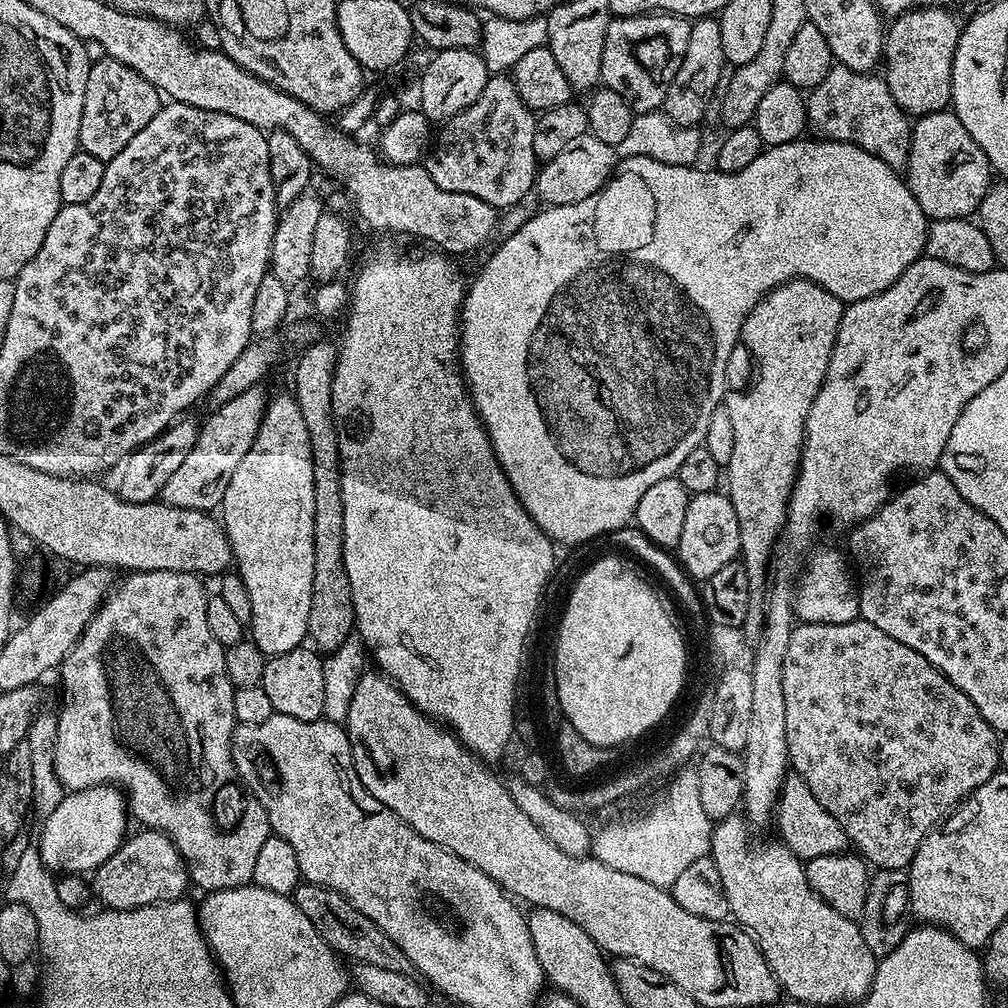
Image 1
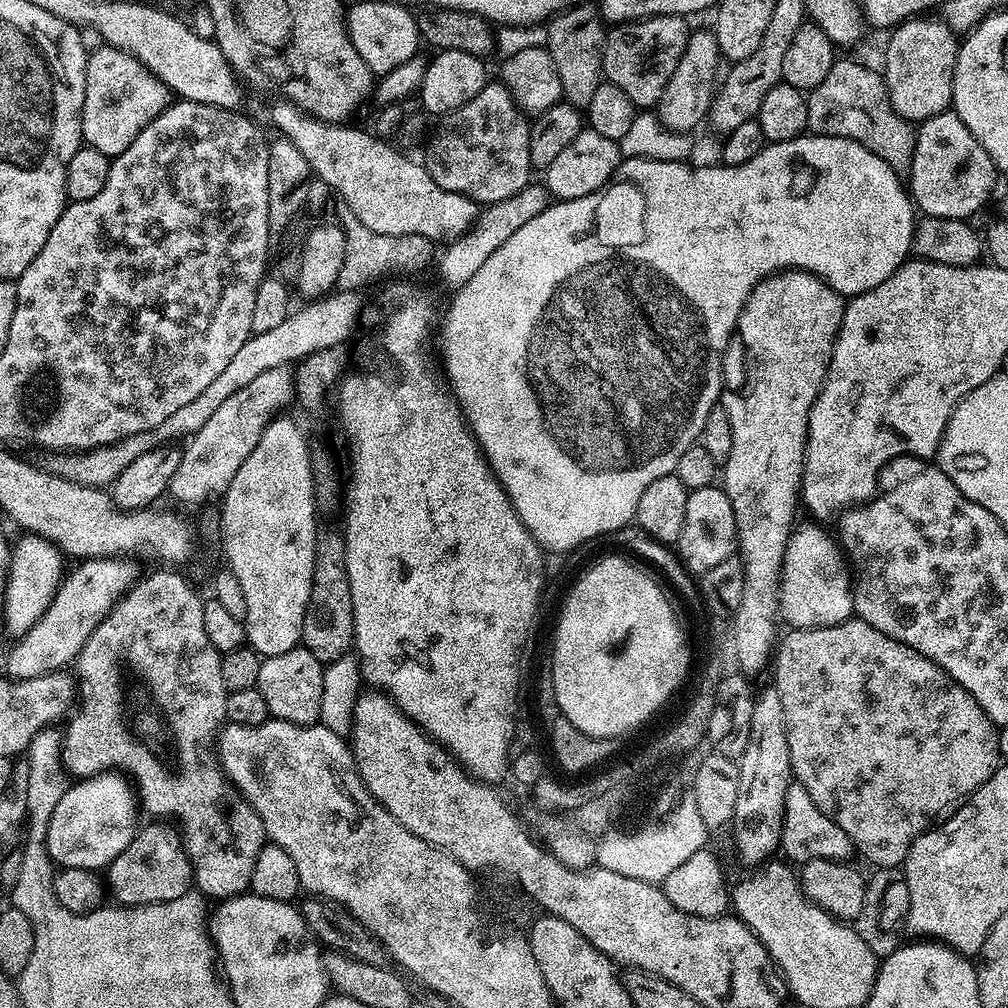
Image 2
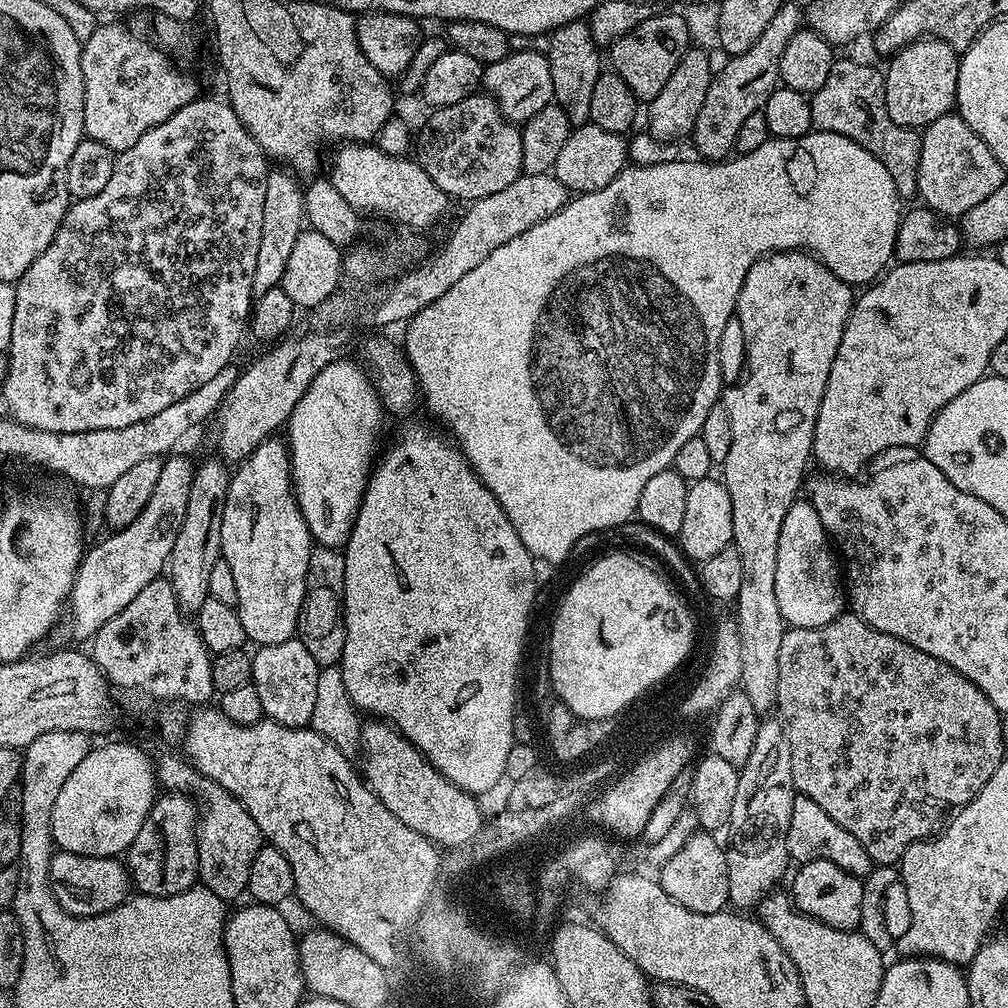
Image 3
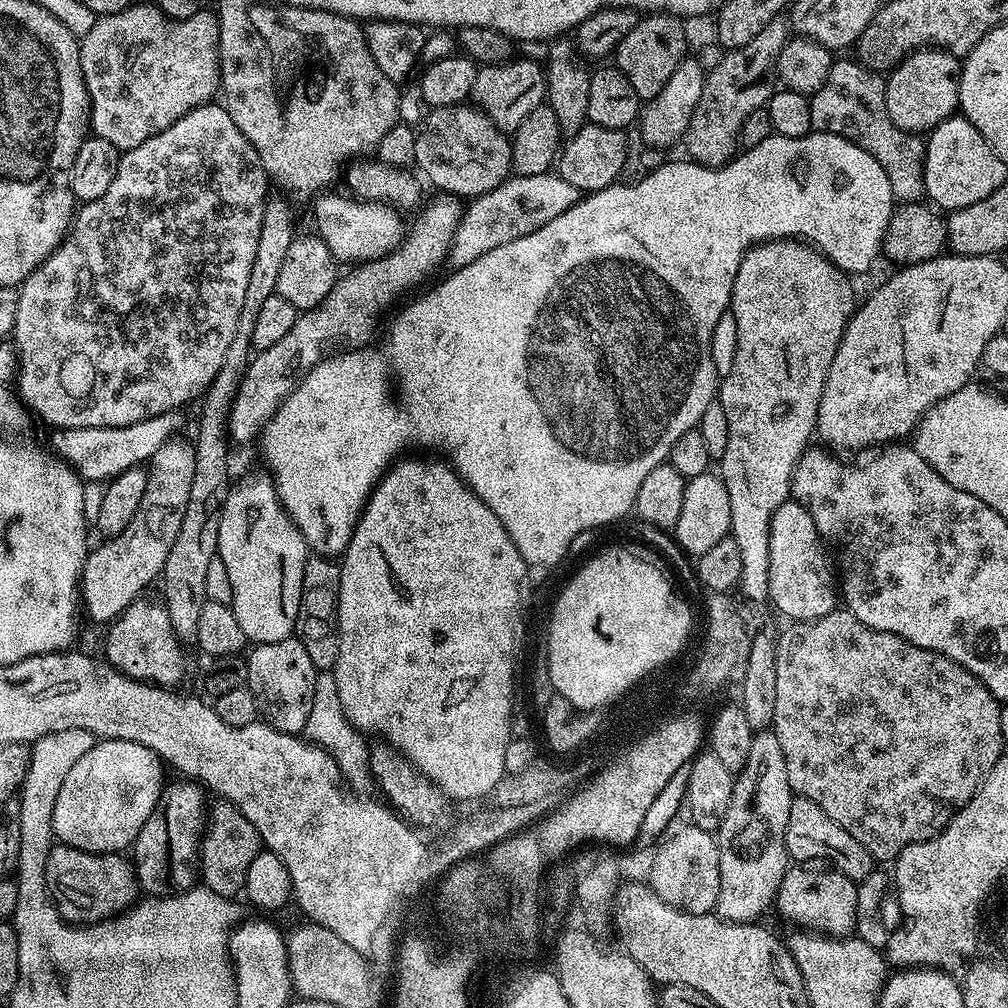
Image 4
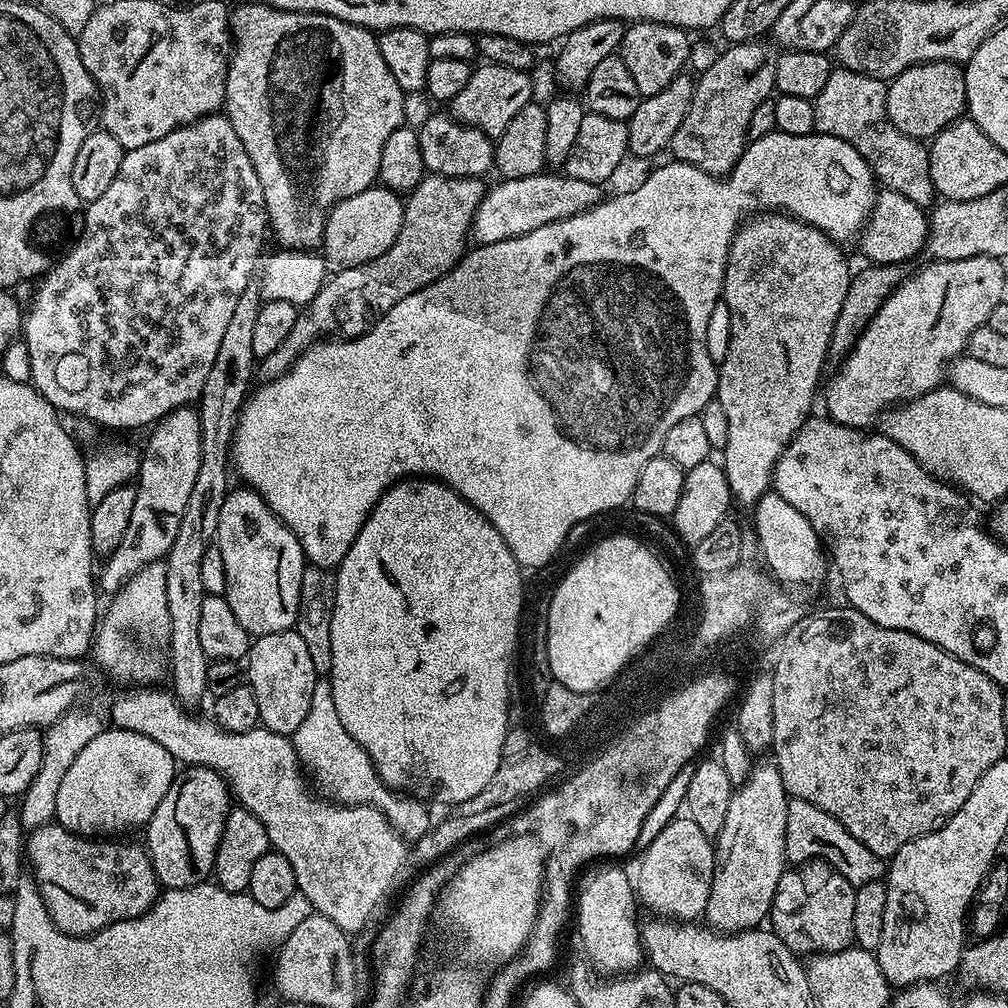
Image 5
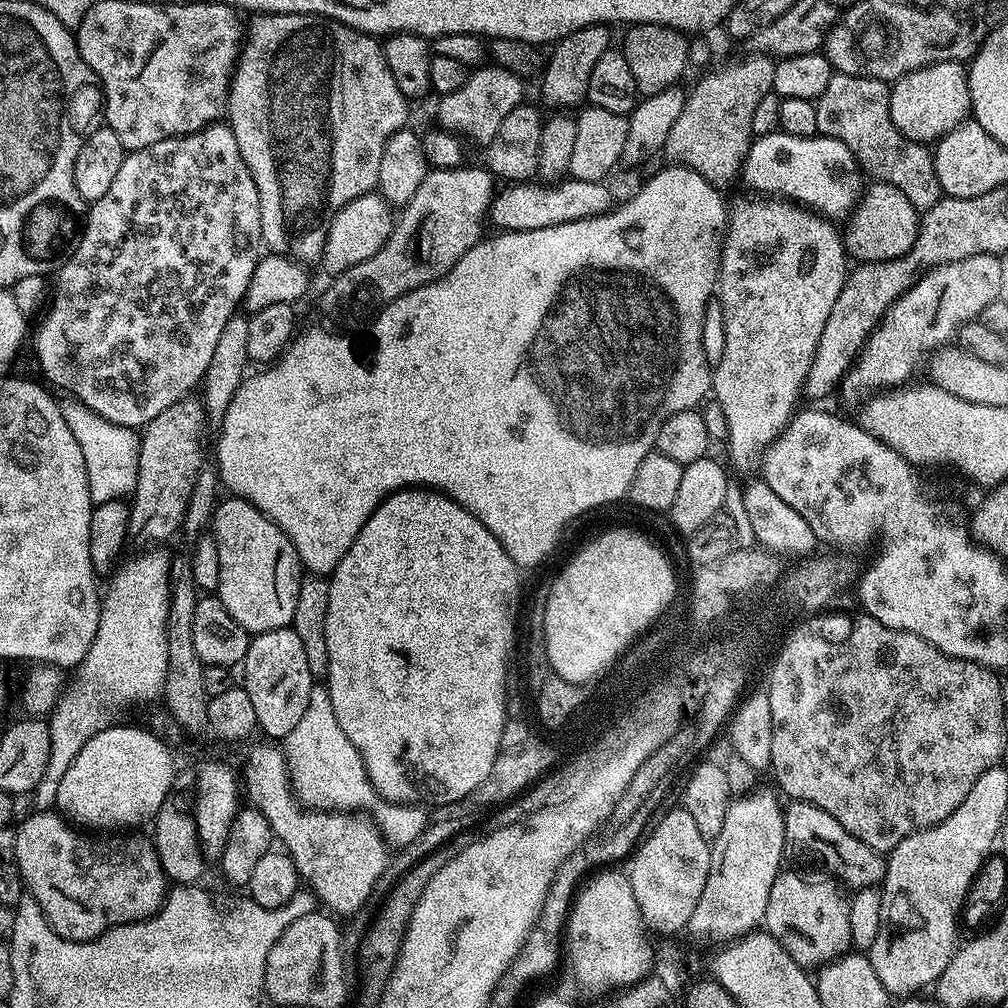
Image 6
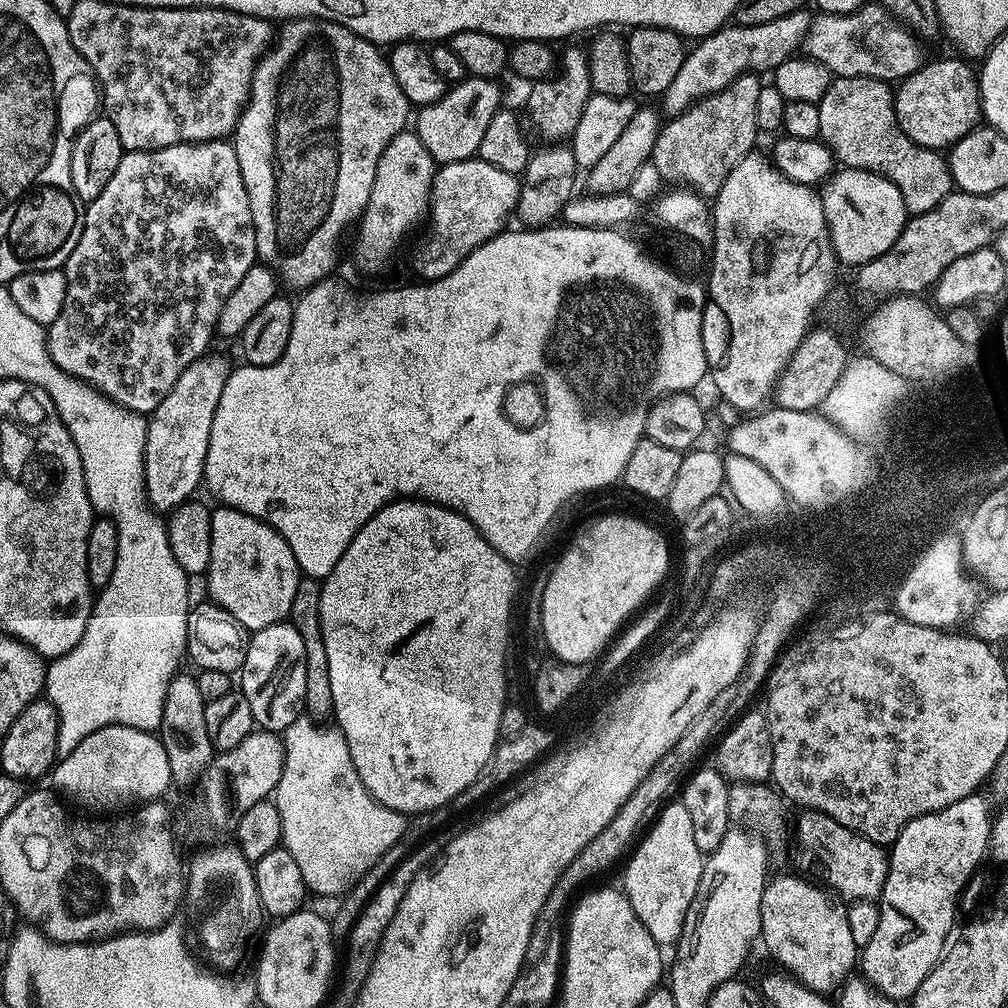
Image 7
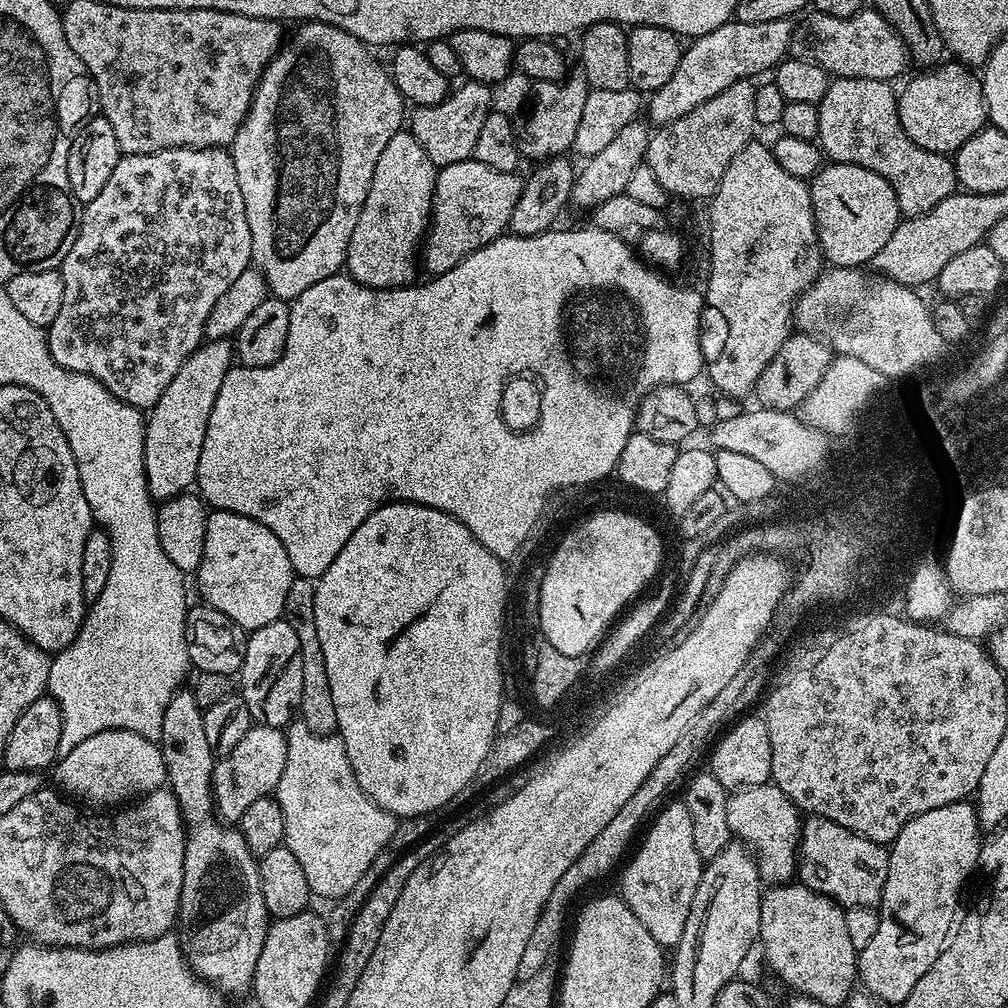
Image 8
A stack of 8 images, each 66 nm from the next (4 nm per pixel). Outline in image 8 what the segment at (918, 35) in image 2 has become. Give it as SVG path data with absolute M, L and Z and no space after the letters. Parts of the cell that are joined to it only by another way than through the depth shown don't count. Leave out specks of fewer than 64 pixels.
M960 62L941 63L920 70L920 73L898 92L896 105L902 130L915 144L931 152L945 154L963 149L965 142L989 123L988 108L984 104L984 86L971 67Z

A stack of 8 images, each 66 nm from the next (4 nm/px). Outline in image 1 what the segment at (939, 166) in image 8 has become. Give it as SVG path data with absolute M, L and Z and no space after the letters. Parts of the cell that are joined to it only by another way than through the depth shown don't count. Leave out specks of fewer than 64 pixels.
M836 64L807 93L807 127L812 128L822 140L841 140L847 144L857 144L862 150L874 154L890 170L904 174L908 170L912 125L908 113L894 102L890 86L876 74L855 72L844 64Z

